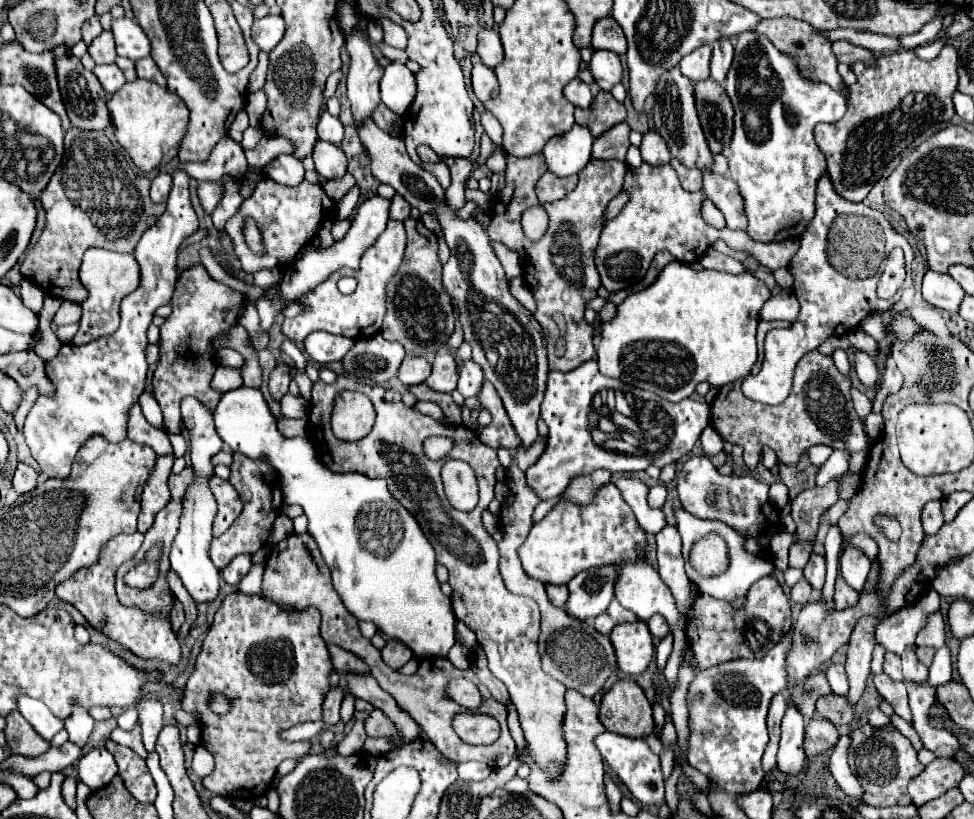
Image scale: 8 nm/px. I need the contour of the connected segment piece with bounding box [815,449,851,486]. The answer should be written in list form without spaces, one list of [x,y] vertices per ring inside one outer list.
[[[845,449],[834,450],[829,459],[819,468],[815,483],[824,486],[831,481],[832,477],[843,474],[849,466],[851,453]]]

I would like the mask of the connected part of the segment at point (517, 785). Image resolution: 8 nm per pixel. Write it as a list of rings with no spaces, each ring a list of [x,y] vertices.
[[[515,777],[515,779],[511,779],[509,783],[505,783],[503,789],[509,791],[509,793],[529,793],[529,783],[527,783],[525,779]]]

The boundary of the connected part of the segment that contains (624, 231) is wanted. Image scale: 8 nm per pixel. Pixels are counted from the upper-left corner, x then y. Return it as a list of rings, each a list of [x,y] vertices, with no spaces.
[[[641,165],[635,171],[627,171],[623,191],[631,193],[623,211],[605,223],[601,231],[599,245],[595,249],[595,265],[601,277],[601,285],[608,291],[625,289],[643,277],[651,265],[651,259],[657,251],[667,249],[675,255],[675,259],[683,263],[693,263],[707,253],[707,249],[717,241],[724,240],[732,249],[749,253],[761,265],[771,271],[787,267],[787,261],[793,257],[795,249],[799,249],[799,239],[789,239],[783,243],[761,243],[753,240],[746,231],[733,231],[725,227],[718,230],[709,227],[701,217],[701,203],[705,201],[705,193],[689,193],[681,187],[677,171],[671,165]]]

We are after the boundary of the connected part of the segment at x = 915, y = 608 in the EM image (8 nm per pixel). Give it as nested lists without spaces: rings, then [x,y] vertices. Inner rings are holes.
[[[929,587],[927,593],[923,593],[923,597],[919,597],[919,601],[911,605],[911,609],[907,609],[907,613],[899,613],[899,617],[887,617],[887,621],[881,621],[875,627],[873,637],[877,645],[881,645],[885,651],[901,655],[907,645],[915,643],[915,635],[925,625],[927,615],[937,609],[939,595]]]

